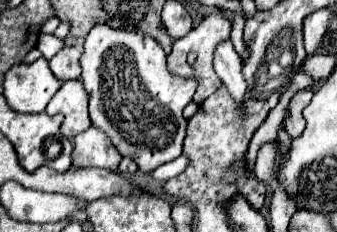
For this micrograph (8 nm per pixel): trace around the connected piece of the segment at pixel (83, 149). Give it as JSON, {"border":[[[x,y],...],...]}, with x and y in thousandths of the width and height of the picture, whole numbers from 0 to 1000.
{"border":[[[264,547],[258,565],[217,591],[217,720],[300,720],[347,737],[359,694],[353,651],[335,634],[312,565]]]}

